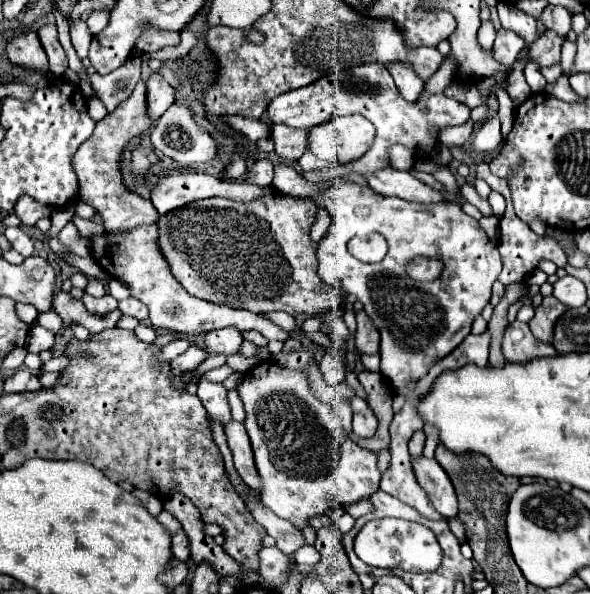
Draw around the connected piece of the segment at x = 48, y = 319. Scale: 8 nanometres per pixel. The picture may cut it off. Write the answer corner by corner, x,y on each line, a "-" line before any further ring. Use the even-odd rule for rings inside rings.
50,309
47,312
39,313
36,323
49,331
52,331
52,333
56,335
62,326
62,319
52,309

